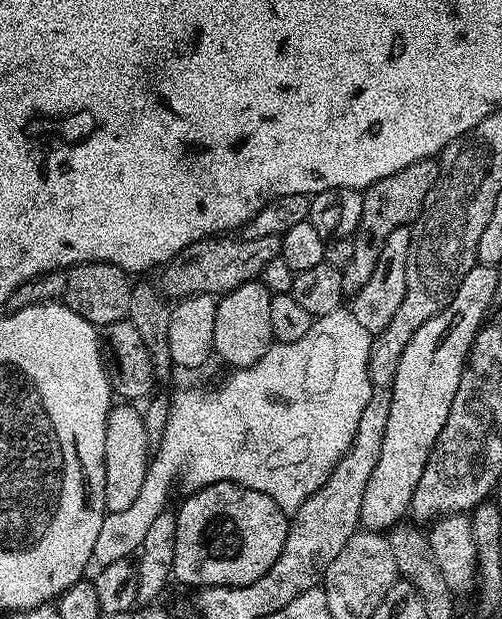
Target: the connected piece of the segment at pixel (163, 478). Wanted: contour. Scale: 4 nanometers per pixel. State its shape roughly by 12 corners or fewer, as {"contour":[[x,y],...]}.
{"contour":[[351,310],[218,388],[172,393],[130,508],[93,560],[130,559],[189,490],[297,512],[373,396]]}

